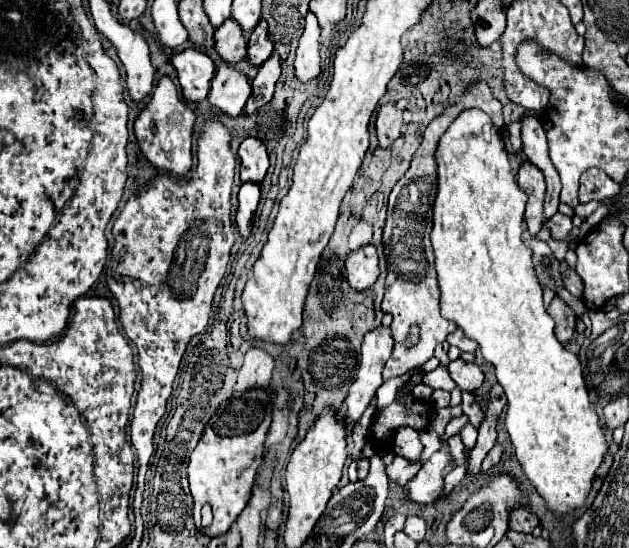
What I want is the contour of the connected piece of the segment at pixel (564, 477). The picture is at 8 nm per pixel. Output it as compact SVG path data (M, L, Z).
M468 108L456 116L434 152L438 192L434 200L432 248L436 254L438 284L442 290L442 318L456 322L464 334L480 344L482 356L494 364L496 378L508 398L506 430L526 478L546 500L548 510L564 516L584 504L592 478L608 450L596 412L590 408L588 390L576 354L568 352L554 336L554 320L542 304L542 288L532 268L530 248L522 242L524 206L528 194L518 186L508 162L500 130L482 110Z

